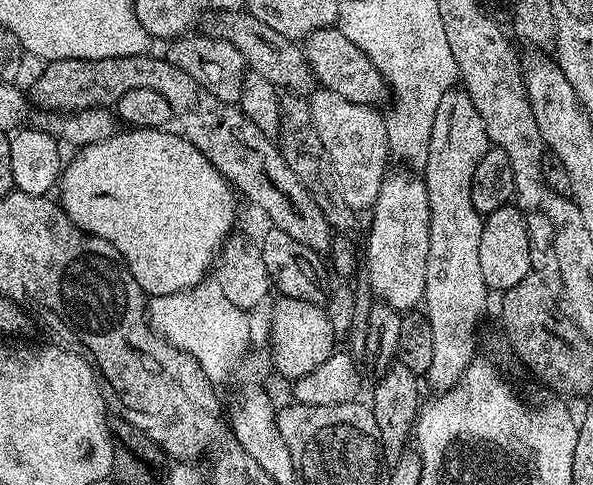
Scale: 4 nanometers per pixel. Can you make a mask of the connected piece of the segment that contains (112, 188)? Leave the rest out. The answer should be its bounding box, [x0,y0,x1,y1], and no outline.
[57,129,237,297]

